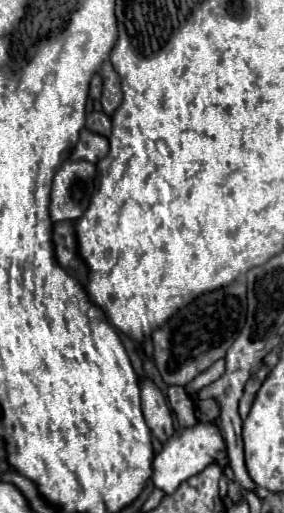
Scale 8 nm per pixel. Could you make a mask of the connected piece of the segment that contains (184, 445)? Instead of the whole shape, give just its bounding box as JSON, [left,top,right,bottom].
[152,423,232,495]

